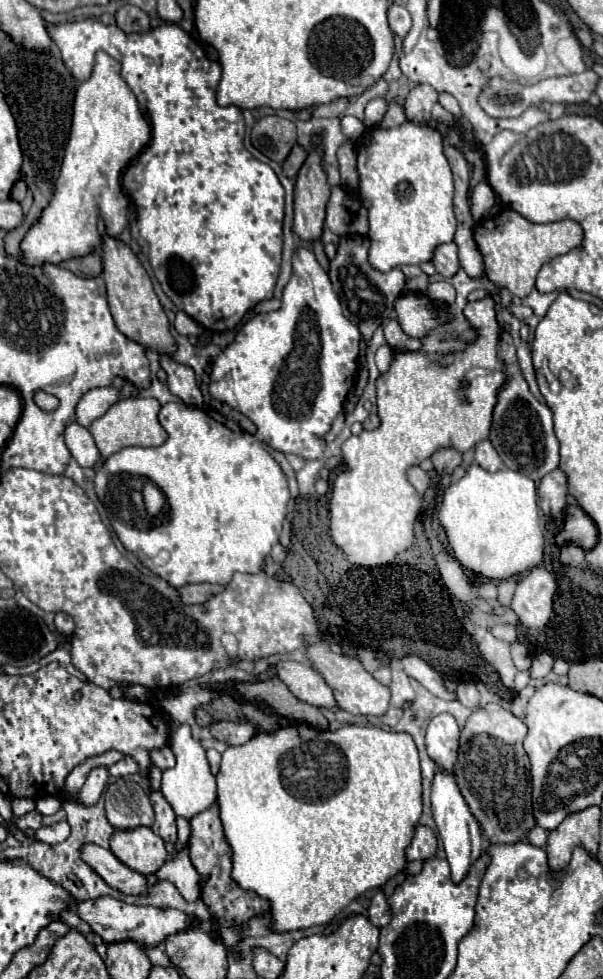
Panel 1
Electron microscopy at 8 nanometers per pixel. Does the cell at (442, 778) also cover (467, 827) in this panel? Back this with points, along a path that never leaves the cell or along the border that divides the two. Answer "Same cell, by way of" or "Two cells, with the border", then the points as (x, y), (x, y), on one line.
Same cell, by way of (458, 804)

